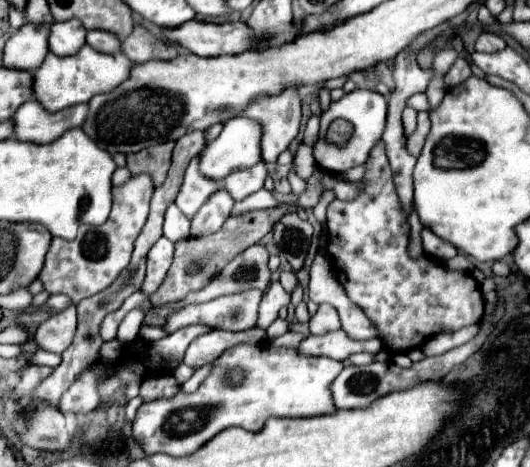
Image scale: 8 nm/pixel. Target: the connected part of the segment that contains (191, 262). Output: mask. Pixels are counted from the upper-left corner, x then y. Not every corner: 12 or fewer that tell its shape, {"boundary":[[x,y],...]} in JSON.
{"boundary":[[285,211],[231,215],[217,233],[177,241],[151,305],[203,289]]}

